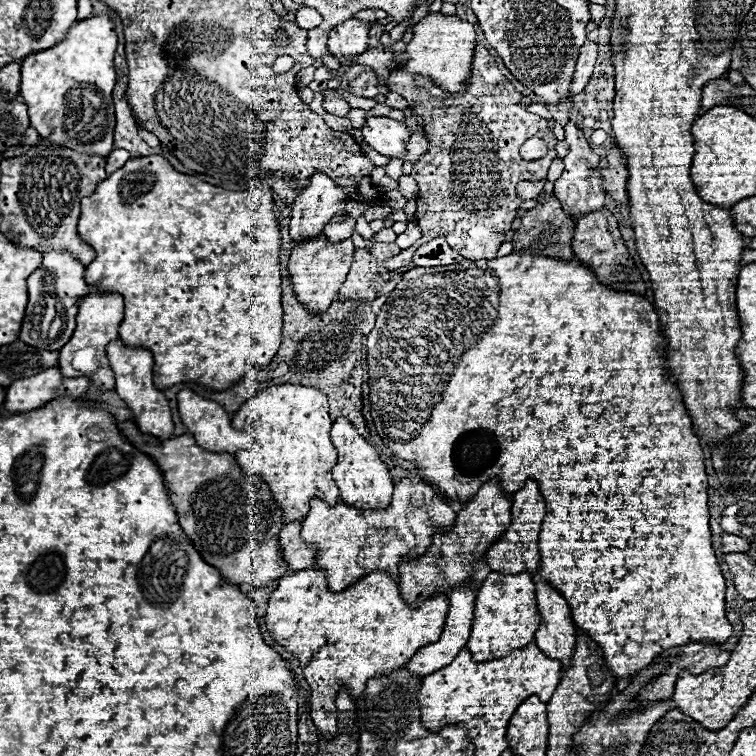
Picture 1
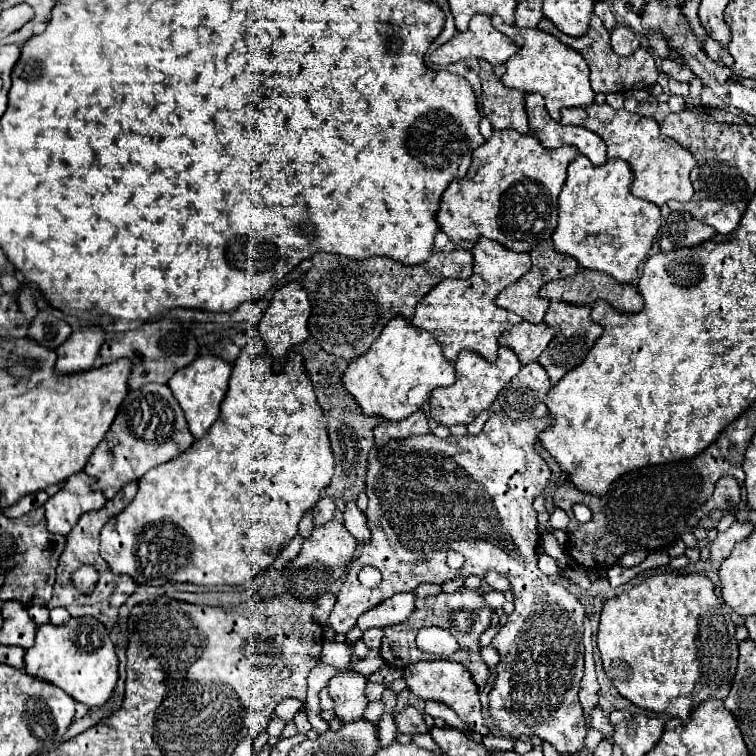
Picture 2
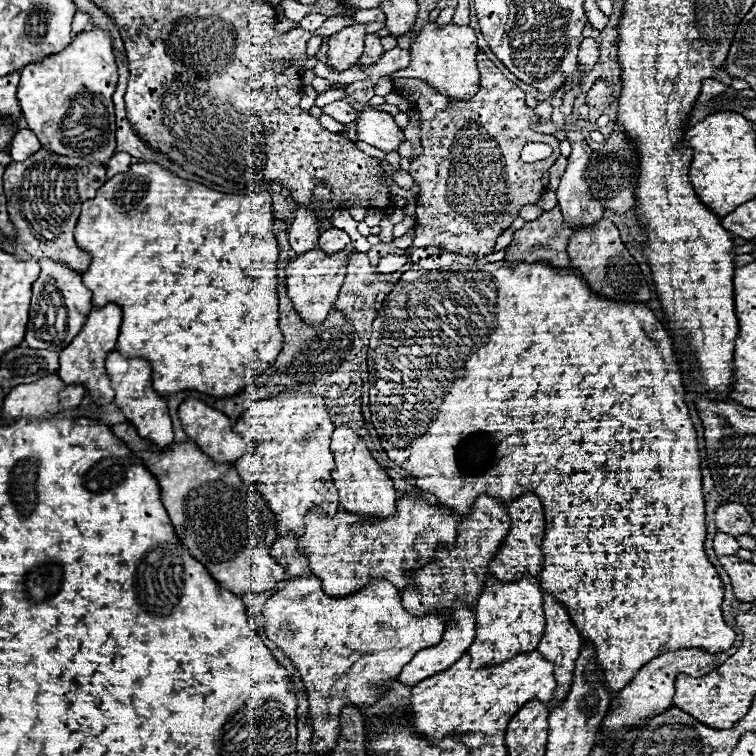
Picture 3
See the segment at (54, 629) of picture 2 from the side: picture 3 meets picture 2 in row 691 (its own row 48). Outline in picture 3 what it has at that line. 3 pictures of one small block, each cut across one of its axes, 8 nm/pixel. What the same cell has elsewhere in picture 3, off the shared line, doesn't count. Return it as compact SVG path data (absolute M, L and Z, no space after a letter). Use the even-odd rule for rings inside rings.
M94 26L76 34L62 52L26 64L20 72L18 102L28 128L40 138L44 148L106 164L116 152L112 104L116 82L118 68L114 62L112 36L100 26Z

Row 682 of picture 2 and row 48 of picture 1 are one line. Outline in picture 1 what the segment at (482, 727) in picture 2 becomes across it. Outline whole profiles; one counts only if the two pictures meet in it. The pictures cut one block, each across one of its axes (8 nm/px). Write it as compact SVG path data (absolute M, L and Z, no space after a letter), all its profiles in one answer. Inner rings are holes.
M428 14L414 26L414 36L406 46L410 60L404 66L404 70L428 76L436 86L456 94L466 90L466 84L470 80L474 48L476 48L476 30L470 22L460 20L458 16Z

